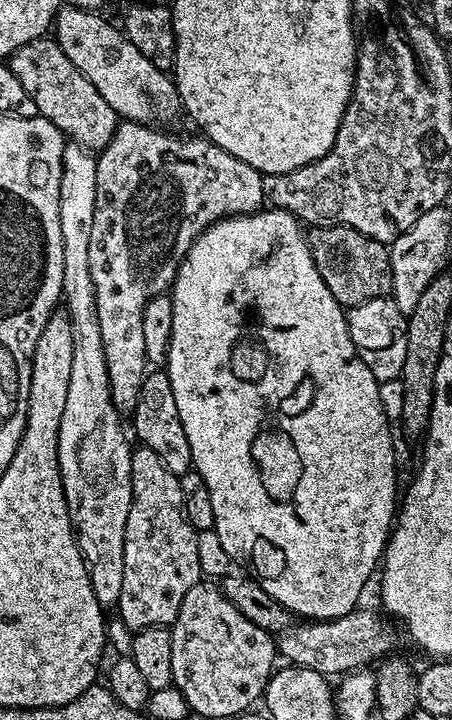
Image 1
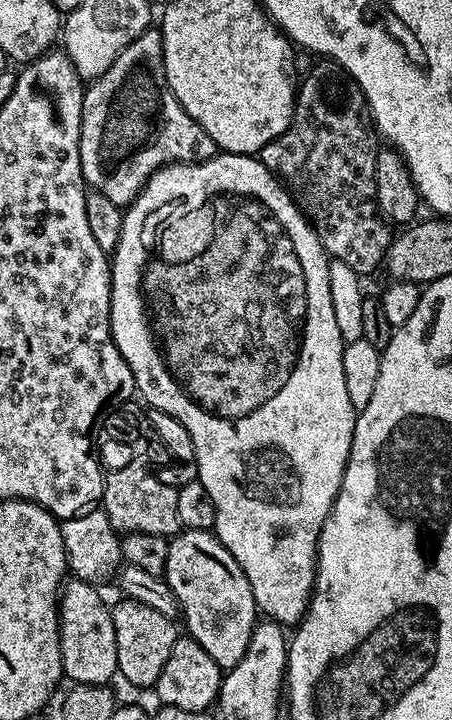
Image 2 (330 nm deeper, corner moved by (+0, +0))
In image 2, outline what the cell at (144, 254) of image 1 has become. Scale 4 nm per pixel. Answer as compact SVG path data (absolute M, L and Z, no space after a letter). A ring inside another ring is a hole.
M159 27L147 28L106 70L106 74L91 81L84 89L82 102L82 122L80 123L80 165L84 183L91 191L106 194L110 202L127 206L136 199L144 184L166 164L183 164L198 160L208 160L217 155L218 149L214 138L186 114L186 110L174 98L166 82L166 66L162 50L162 34Z

